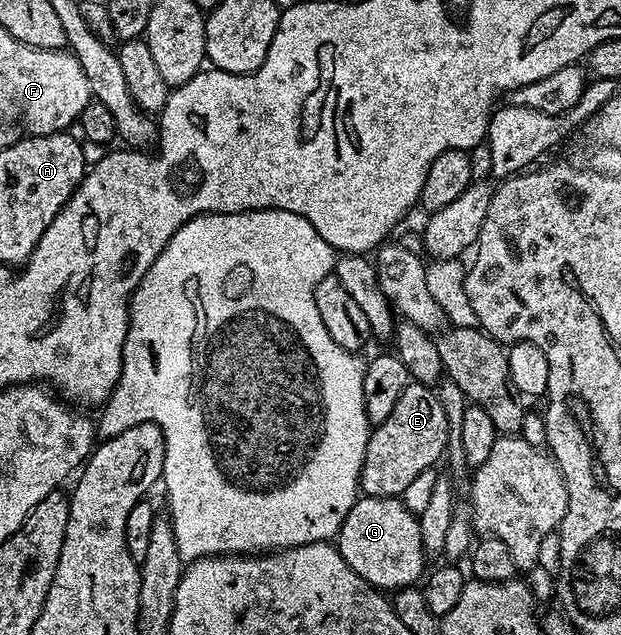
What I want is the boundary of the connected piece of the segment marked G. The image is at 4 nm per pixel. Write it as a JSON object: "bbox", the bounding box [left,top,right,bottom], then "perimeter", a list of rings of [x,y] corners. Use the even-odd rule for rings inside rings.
{"bbox":[336,495,428,593],"perimeter":[[[368,495],[358,498],[352,505],[348,517],[344,517],[344,525],[338,530],[336,546],[344,561],[352,565],[354,572],[383,593],[393,593],[401,591],[403,587],[415,586],[427,570],[428,556],[426,550],[422,548],[418,515],[409,511],[398,497],[378,499],[374,495]]]}

